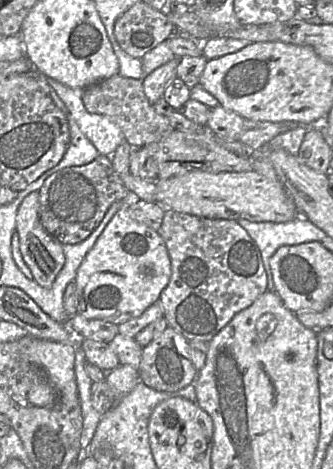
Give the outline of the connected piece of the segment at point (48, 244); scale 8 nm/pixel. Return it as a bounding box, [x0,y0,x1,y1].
[16,191,65,287]

